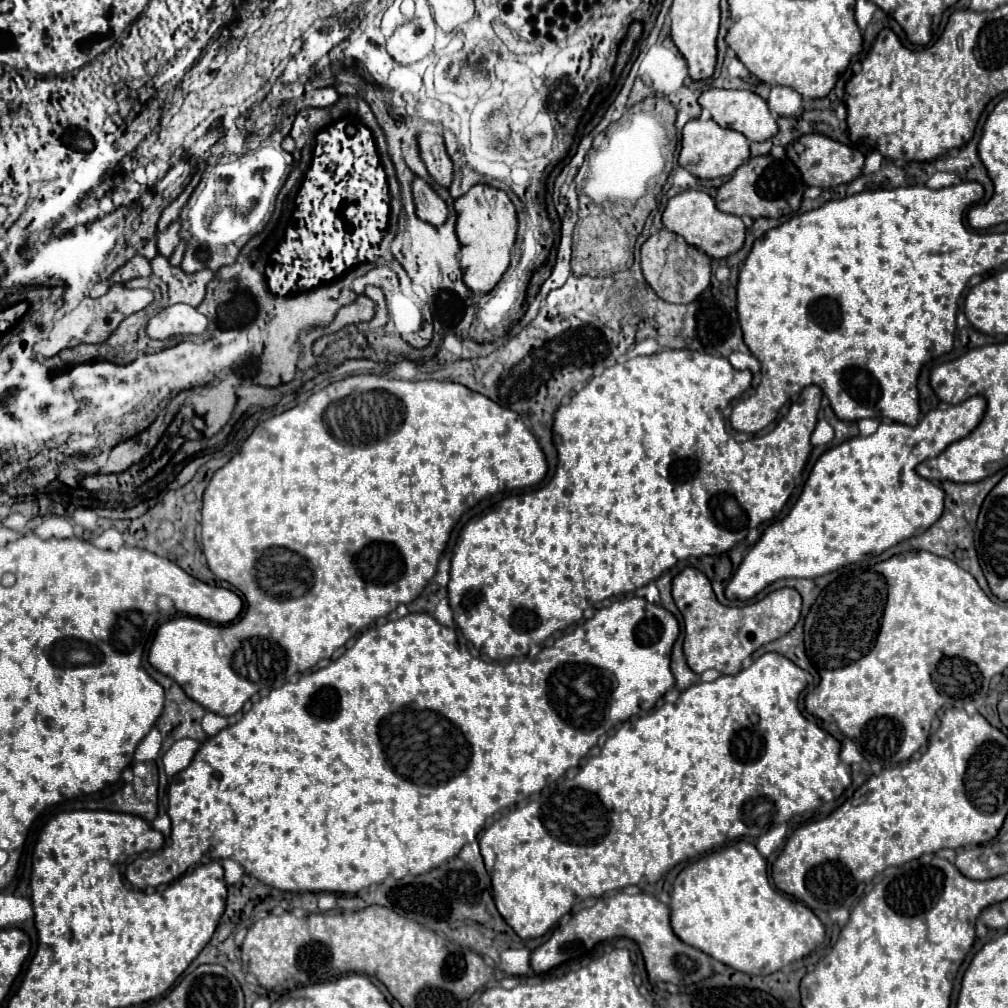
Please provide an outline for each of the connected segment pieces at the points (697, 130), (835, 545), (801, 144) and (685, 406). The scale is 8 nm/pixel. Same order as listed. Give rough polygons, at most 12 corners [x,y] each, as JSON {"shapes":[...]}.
{"shapes":[[[692,119],[680,167],[698,179],[732,175],[750,157],[748,139]],[[982,395],[828,449],[726,587],[748,601],[924,533],[944,491],[916,465]],[[824,135],[786,147],[806,185],[850,183],[864,155]],[[666,349],[554,415],[473,518],[454,621],[524,657],[776,517],[822,391],[744,443],[728,359]]]}

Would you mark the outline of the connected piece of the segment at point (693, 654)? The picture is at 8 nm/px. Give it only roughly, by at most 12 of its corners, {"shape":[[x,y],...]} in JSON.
{"shape":[[694,567],[674,577],[684,655],[696,673],[736,675],[800,619],[800,593],[718,603]]}

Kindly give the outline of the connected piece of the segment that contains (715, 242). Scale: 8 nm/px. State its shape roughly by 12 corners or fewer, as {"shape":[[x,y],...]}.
{"shape":[[688,189],[668,199],[664,229],[710,259],[740,251],[746,227]]}

